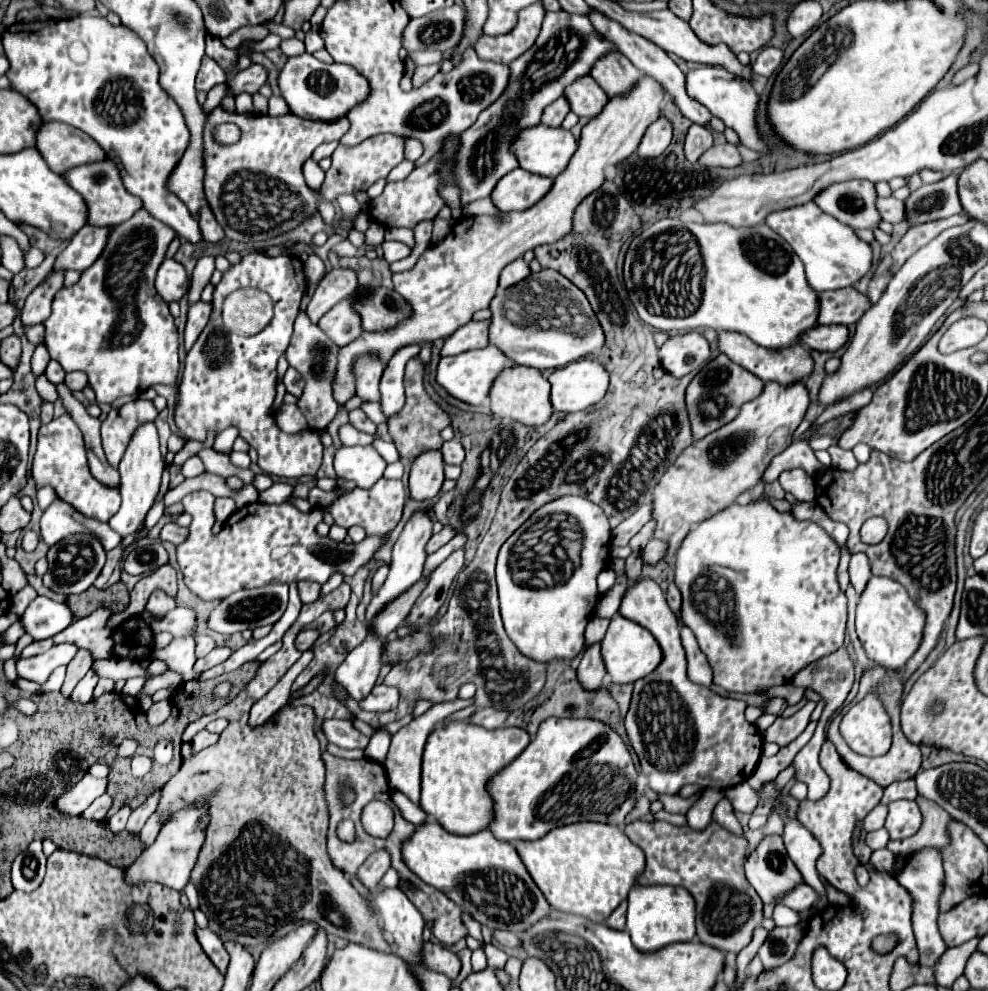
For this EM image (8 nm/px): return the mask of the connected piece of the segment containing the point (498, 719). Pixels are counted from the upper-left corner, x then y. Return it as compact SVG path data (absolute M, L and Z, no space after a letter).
M484 708L484 710L478 710L474 716L472 716L472 722L482 726L482 728L488 728L488 730L494 730L494 728L502 728L504 726L504 720L508 718L508 710L496 710L496 708Z

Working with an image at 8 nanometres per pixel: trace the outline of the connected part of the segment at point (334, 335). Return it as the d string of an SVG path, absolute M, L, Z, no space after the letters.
M360 286L350 298L342 300L340 304L336 304L334 310L326 312L326 316L322 316L322 320L318 322L318 326L322 328L322 332L326 332L326 336L336 344L336 346L346 346L352 340L356 340L362 334L362 326L358 316L354 316L354 300L356 296L362 292L364 288Z

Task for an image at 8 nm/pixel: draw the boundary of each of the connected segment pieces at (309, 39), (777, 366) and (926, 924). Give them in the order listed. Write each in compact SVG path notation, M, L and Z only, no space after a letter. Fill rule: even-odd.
M310 30L310 32L306 32L306 40L304 40L304 44L306 44L306 52L316 52L316 50L322 50L324 48L324 42L322 42L322 38L320 38L320 34L316 32L316 30Z
M720 332L718 334L718 350L726 354L732 362L740 364L754 376L758 376L762 382L778 382L778 384L792 384L798 380L806 380L814 368L814 362L810 358L810 350L802 348L802 344L792 344L780 350L768 350L758 344L754 344L750 338L738 332Z
M922 848L914 854L914 858L908 860L904 870L896 876L896 880L914 896L914 934L920 950L920 964L934 968L940 956L946 952L946 944L938 932L936 918L938 918L938 896L944 888L944 870L942 870L942 858L938 848Z

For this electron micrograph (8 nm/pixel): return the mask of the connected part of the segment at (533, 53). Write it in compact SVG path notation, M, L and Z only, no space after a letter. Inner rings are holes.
M564 10L546 12L538 42L534 42L528 52L524 52L510 64L510 88L506 88L502 98L486 108L478 116L478 120L460 134L462 148L458 154L458 180L462 180L462 204L490 196L496 182L510 170L518 168L518 160L510 156L510 136L514 136L518 128L538 124L542 110L558 96L562 96L566 86L590 74L594 62L614 50L618 48L600 32L596 32L586 16L572 16Z

